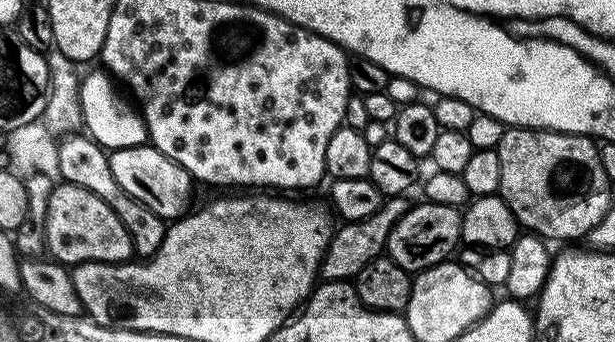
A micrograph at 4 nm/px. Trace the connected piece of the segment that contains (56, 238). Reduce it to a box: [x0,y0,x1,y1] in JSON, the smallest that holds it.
[45,182,133,265]

